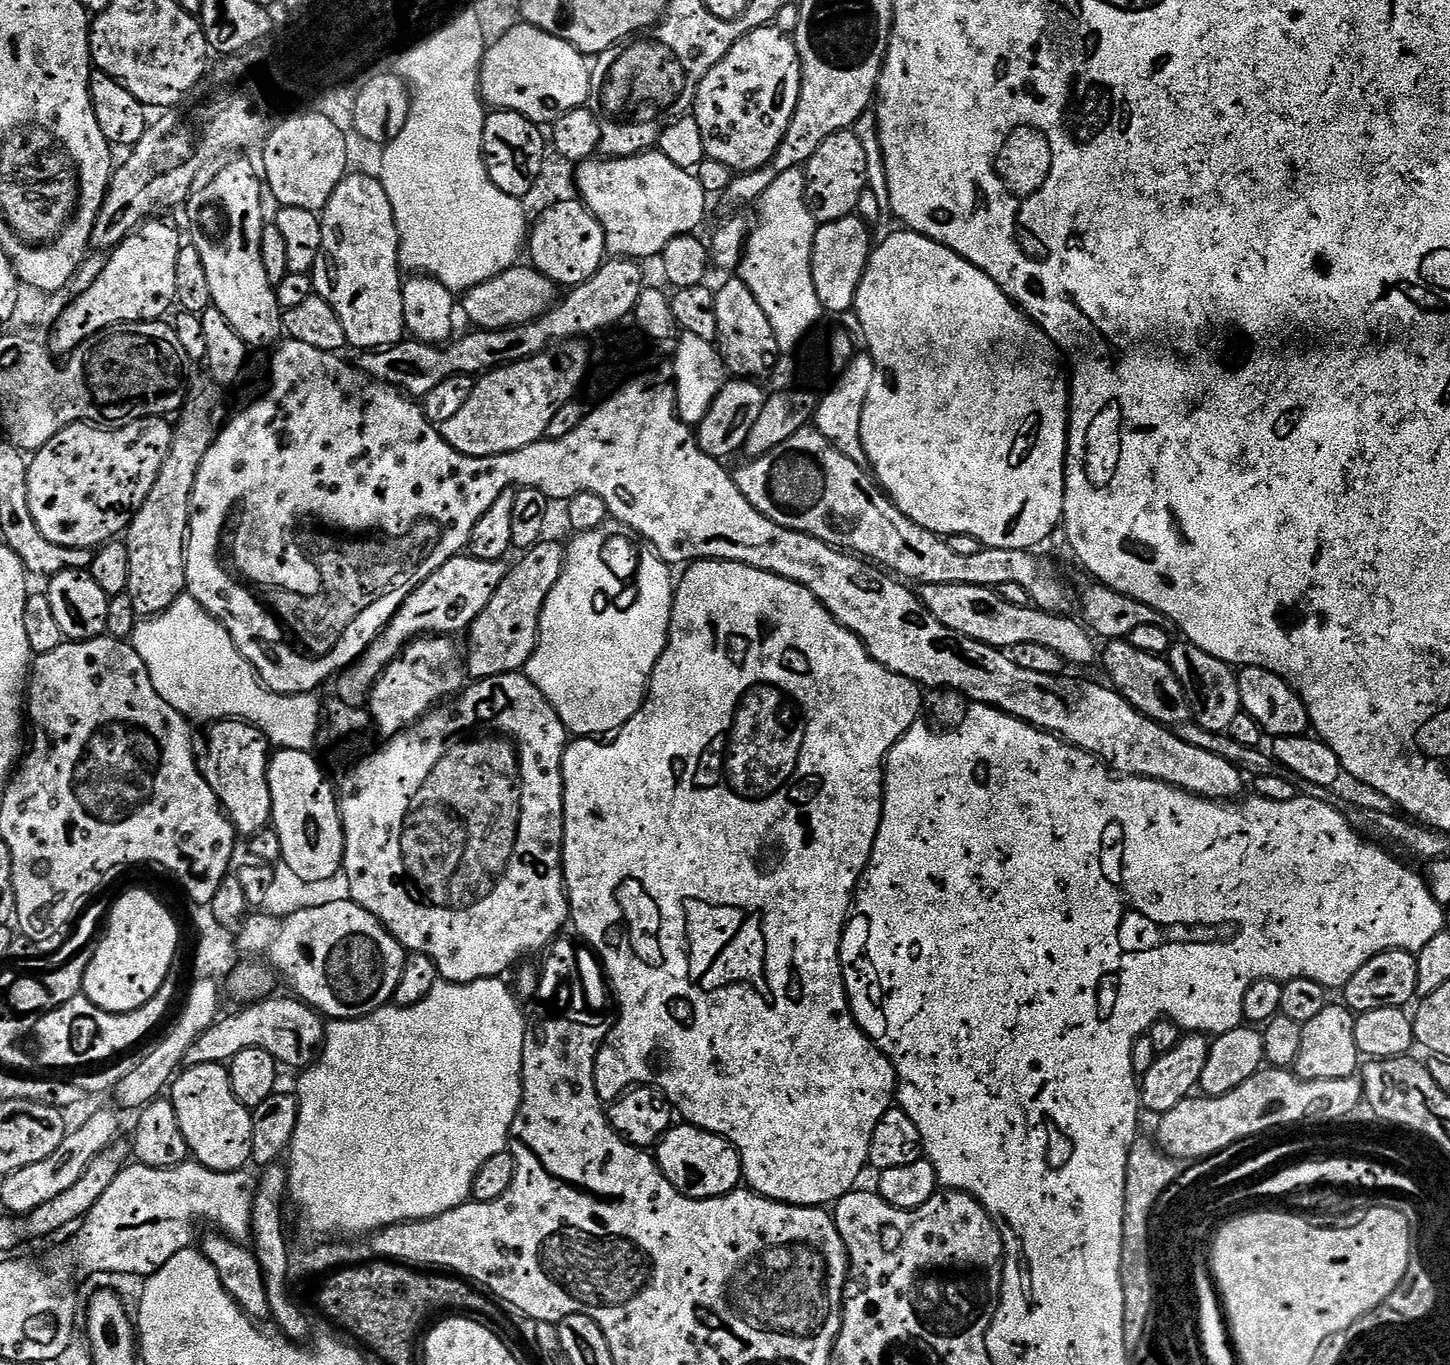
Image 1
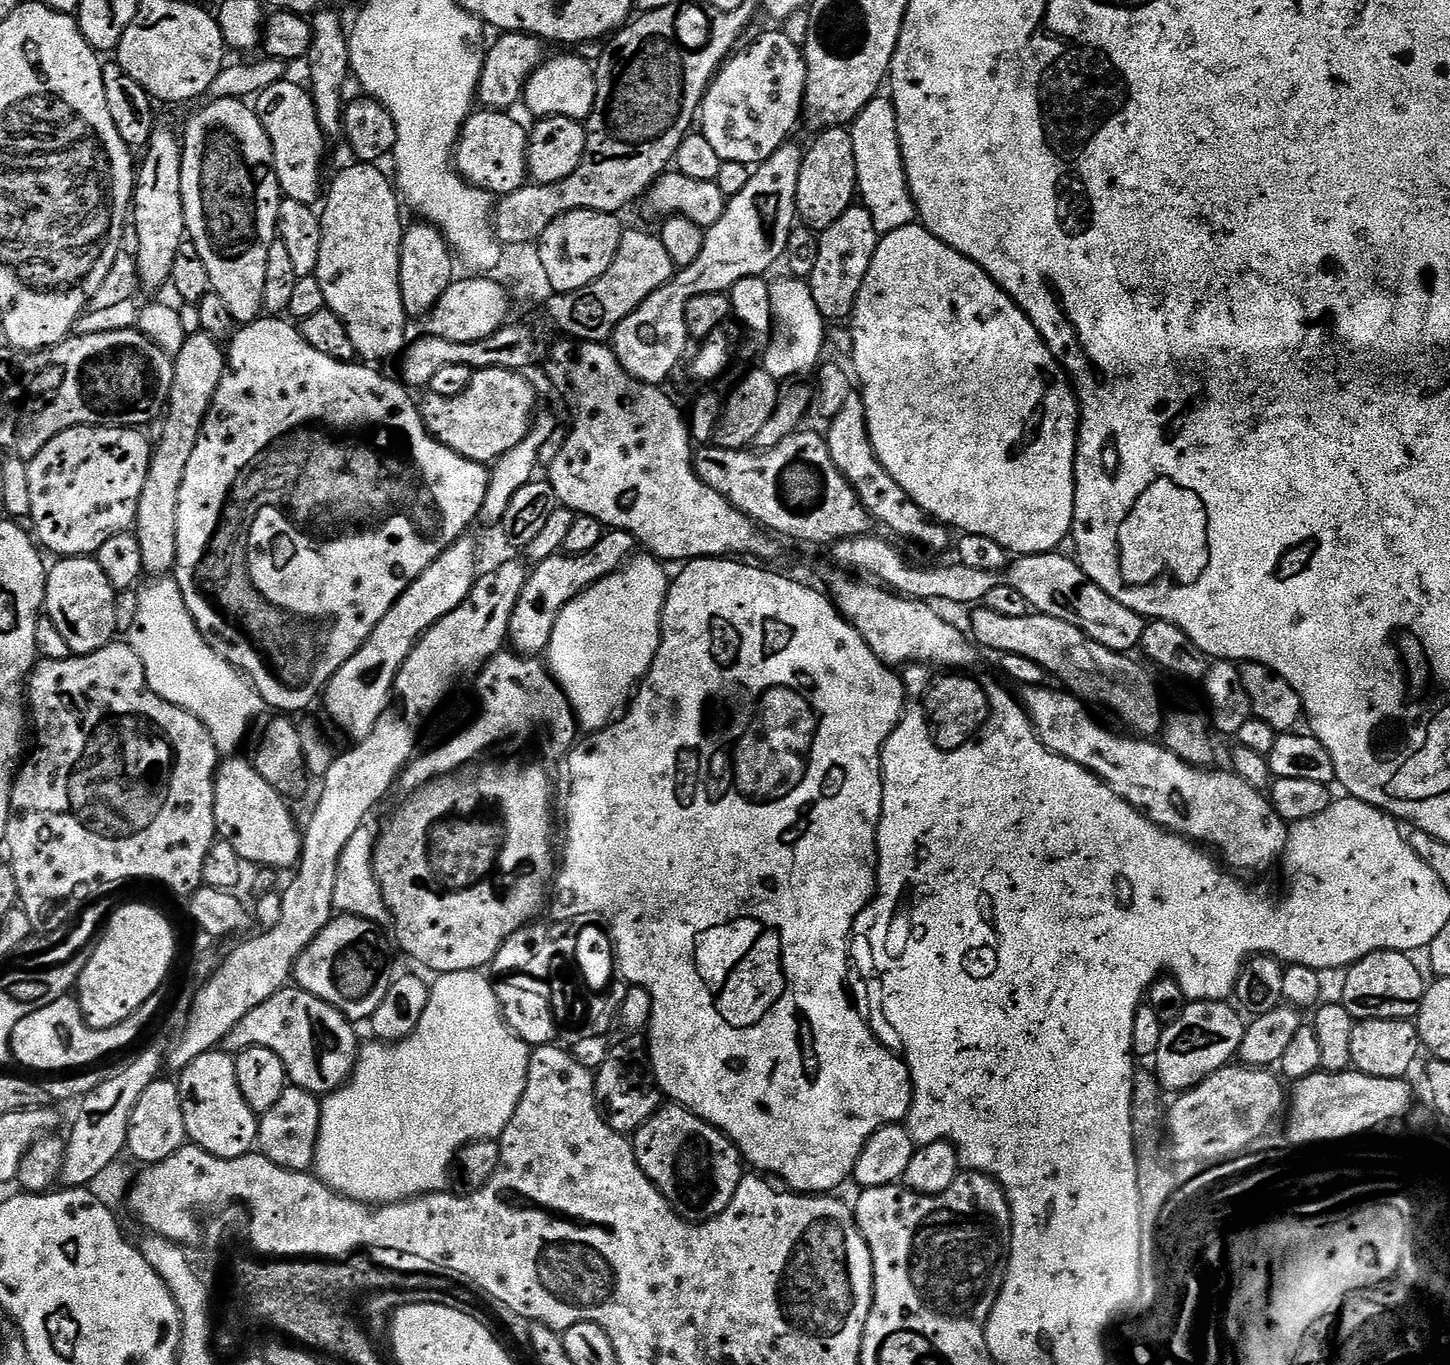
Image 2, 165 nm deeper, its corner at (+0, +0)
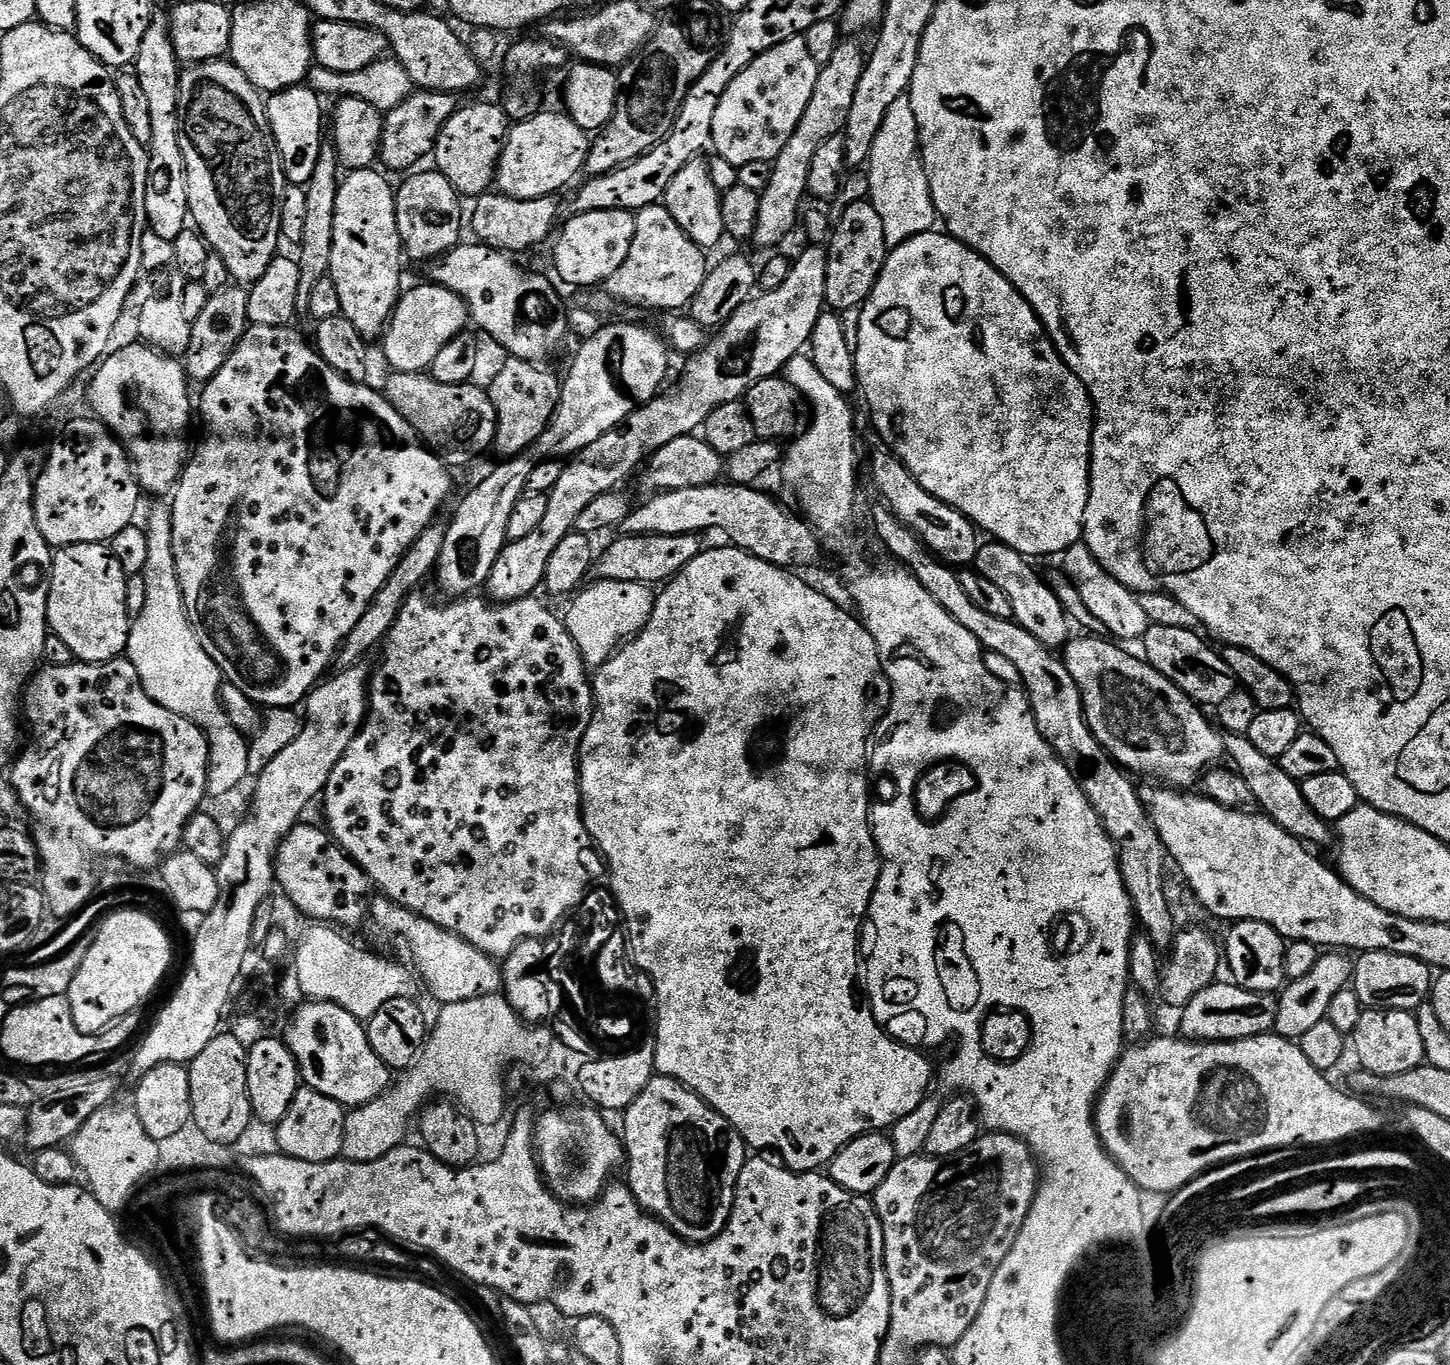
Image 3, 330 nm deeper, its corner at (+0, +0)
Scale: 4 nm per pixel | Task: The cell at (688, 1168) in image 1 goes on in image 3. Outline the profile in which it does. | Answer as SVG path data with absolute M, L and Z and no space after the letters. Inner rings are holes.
M659 1074L653 1075L646 1090L642 1090L632 1105L624 1109L622 1119L622 1143L628 1168L626 1187L644 1211L692 1244L704 1244L722 1234L734 1206L738 1174L742 1174L742 1166L750 1159L750 1149L738 1130L732 1128L732 1123L708 1107L694 1090L674 1078Z

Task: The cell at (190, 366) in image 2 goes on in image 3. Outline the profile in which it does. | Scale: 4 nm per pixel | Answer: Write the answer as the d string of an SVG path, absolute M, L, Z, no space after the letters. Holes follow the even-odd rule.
M229 286L221 292L209 295L202 314L192 324L190 346L182 357L185 372L189 381L207 382L222 370L222 366L230 358L230 354L238 346L250 325L248 323L248 288L244 286Z

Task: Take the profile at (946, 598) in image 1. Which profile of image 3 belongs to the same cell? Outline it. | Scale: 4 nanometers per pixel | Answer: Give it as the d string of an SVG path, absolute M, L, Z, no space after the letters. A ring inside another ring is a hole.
M1080 634L1077 640L1076 637L1069 639L1062 649L1066 670L1070 670L1074 682L1078 682L1080 687L1084 699L1084 716L1088 720L1090 730L1101 746L1111 752L1113 760L1129 773L1137 777L1149 776L1152 779L1149 781L1159 782L1177 790L1191 789L1191 784L1195 780L1197 783L1209 766L1221 763L1225 755L1224 736L1209 717L1208 721L1200 713L1203 712L1201 705L1178 686L1174 686L1174 682L1170 682L1170 678L1161 674L1153 664L1149 664L1139 655L1131 656L1124 648L1127 647L1108 638Z

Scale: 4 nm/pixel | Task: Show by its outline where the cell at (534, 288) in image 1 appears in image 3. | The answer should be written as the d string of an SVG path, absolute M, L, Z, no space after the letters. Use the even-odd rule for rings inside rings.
M424 282L409 292L407 289L396 304L382 337L389 369L397 372L424 372L431 369L434 358L438 358L438 350L465 331L469 324L468 307L458 293L431 282Z

